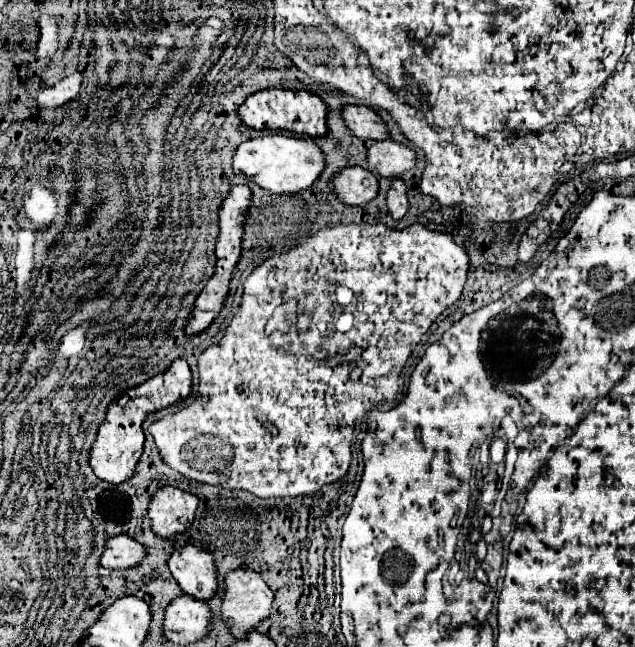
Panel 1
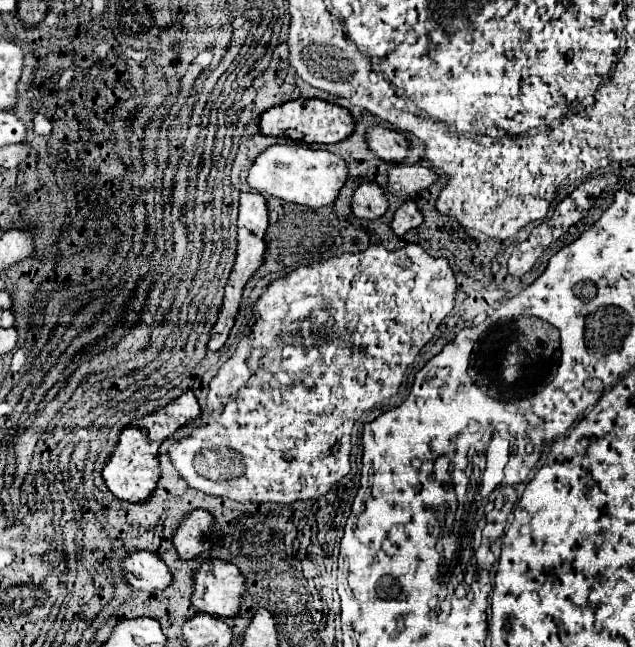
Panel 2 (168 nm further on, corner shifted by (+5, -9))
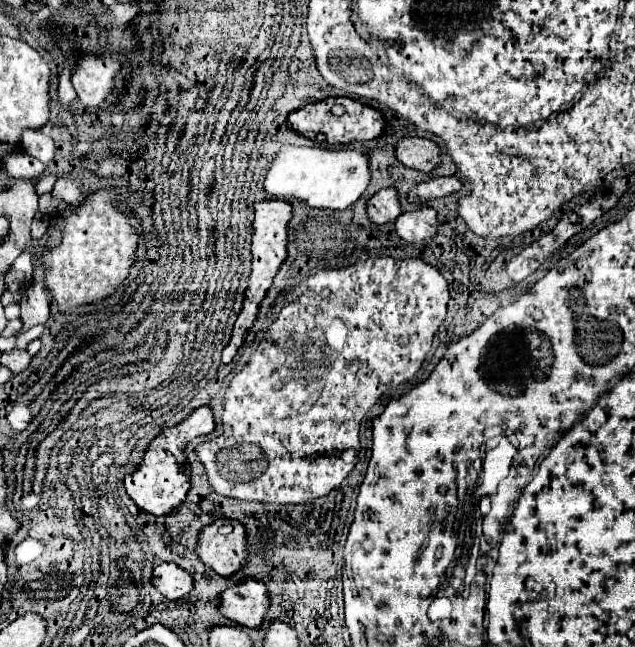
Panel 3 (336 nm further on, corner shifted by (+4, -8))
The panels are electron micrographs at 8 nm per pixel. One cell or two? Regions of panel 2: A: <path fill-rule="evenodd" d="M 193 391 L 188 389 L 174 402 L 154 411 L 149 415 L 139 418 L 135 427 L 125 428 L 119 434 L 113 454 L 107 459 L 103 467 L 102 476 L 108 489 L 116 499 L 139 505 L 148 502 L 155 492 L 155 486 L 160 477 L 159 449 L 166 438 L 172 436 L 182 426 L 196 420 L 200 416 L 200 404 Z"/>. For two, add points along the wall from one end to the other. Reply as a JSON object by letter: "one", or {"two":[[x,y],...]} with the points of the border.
{"A":"one"}

